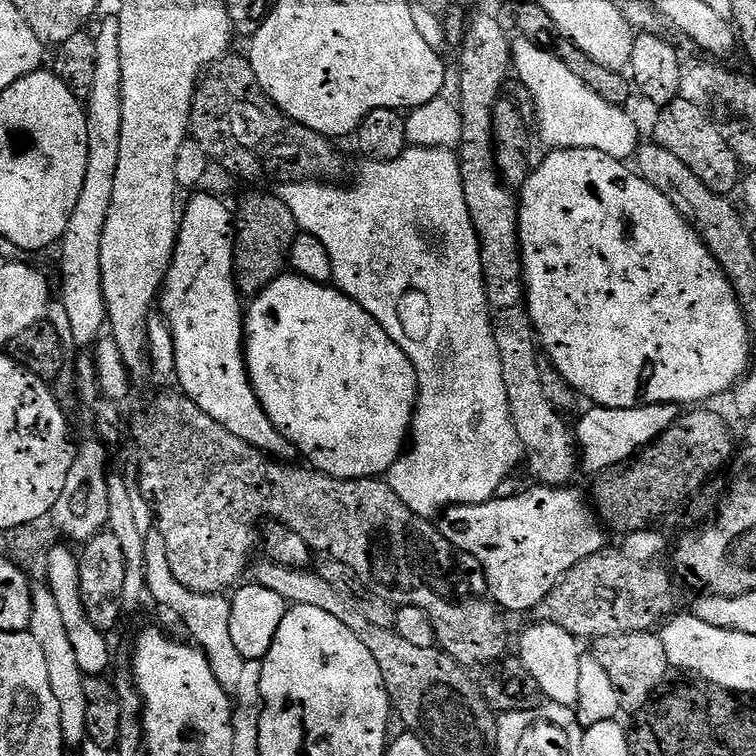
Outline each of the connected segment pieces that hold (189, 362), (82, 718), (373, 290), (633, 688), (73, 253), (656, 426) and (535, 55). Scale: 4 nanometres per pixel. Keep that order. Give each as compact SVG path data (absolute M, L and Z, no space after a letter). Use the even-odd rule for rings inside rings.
M200 190L188 205L183 205L180 221L180 239L172 255L172 265L164 279L164 287L158 297L158 308L168 320L172 331L173 348L176 355L175 379L180 379L179 387L214 422L226 426L234 438L242 438L260 452L267 452L273 458L291 461L294 449L291 442L270 422L262 410L252 389L252 379L248 377L248 364L244 361L244 318L245 305L239 288L236 287L236 237L234 235L234 212L210 193Z
M43 579L32 580L32 613L27 630L42 646L42 654L46 658L46 670L50 673L50 687L54 690L54 698L58 698L58 710L62 718L62 734L64 743L69 749L76 750L85 743L88 735L86 726L86 690L85 674L78 666L76 655L69 635L66 634L66 622L62 622L62 614L58 610L58 602Z
M411 146L404 149L404 153L398 157L397 160L391 160L385 164L373 164L371 162L363 165L365 168L361 170L360 177L353 182L349 188L339 188L341 185L336 182L298 182L297 184L286 184L282 188L282 198L290 206L290 210L296 219L296 226L300 232L310 234L314 238L318 238L318 242L322 242L322 246L326 246L326 250L330 254L330 266L332 267L332 280L335 287L339 288L341 292L345 292L350 299L358 302L362 306L362 310L366 310L377 320L382 326L382 330L386 330L386 334L390 334L390 338L394 338L394 342L398 342L398 346L402 346L402 350L410 358L410 362L414 362L414 370L418 374L418 398L416 399L416 412L412 415L412 430L410 433L410 447L401 455L397 460L395 466L391 468L386 474L386 482L394 490L394 494L398 494L398 498L402 498L402 502L406 502L406 506L410 506L410 510L416 516L427 516L429 518L435 517L441 510L447 510L458 504L485 504L488 500L493 499L497 495L496 492L504 484L504 479L515 470L516 467L521 467L522 457L524 456L524 448L520 444L518 438L518 430L514 430L514 422L510 414L510 402L506 398L506 382L502 382L502 362L498 354L498 346L494 342L494 334L492 333L492 315L488 313L488 299L486 298L486 290L484 289L484 275L482 274L482 258L480 257L480 243L476 237L476 231L472 225L470 218L470 210L466 210L466 198L462 194L462 178L460 177L460 162L455 151L446 148L413 148ZM431 224L440 224L436 228L436 232L440 235L440 248L444 251L444 256L440 252L435 252L432 249L432 244L428 241L428 236L424 231L427 230Z
M655 631L603 636L598 638L591 648L591 655L598 665L606 670L611 682L617 688L620 694L620 707L625 713L641 712L658 685L670 672L666 646L662 646L659 635Z
M112 18L108 20L100 28L100 33L95 33L97 42L98 62L95 69L95 79L93 89L86 99L86 112L88 118L88 157L86 158L86 178L82 182L82 194L78 194L78 206L74 206L74 214L70 214L70 222L66 226L64 236L58 242L60 248L60 288L58 284L58 300L63 306L66 306L67 316L70 321L70 334L72 335L71 343L77 344L77 349L88 350L93 347L105 335L106 325L108 323L108 311L106 310L106 302L102 294L102 236L106 230L106 214L110 214L110 202L114 198L114 174L118 170L118 154L120 153L120 143L122 142L122 53L119 50L119 34L120 21Z
M641 404L639 408L589 407L589 412L574 424L574 439L578 445L578 460L591 474L605 472L616 464L635 456L647 444L652 444L682 415L678 404Z
M532 38L517 39L512 46L512 66L519 83L530 90L537 107L536 124L540 136L549 145L549 149L585 148L602 150L610 158L631 161L642 143L640 132L632 121L632 116L621 105L606 102L598 98L586 82L581 82L570 69L556 56L555 51L539 48Z

